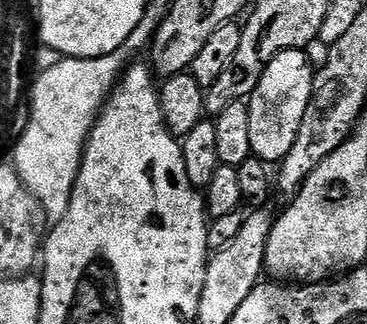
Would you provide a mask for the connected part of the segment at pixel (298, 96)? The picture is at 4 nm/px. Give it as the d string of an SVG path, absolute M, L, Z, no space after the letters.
M303 49L282 51L266 67L258 87L248 101L250 111L250 147L253 154L265 163L279 163L294 147L306 103L310 103L314 65L308 62L309 54Z

